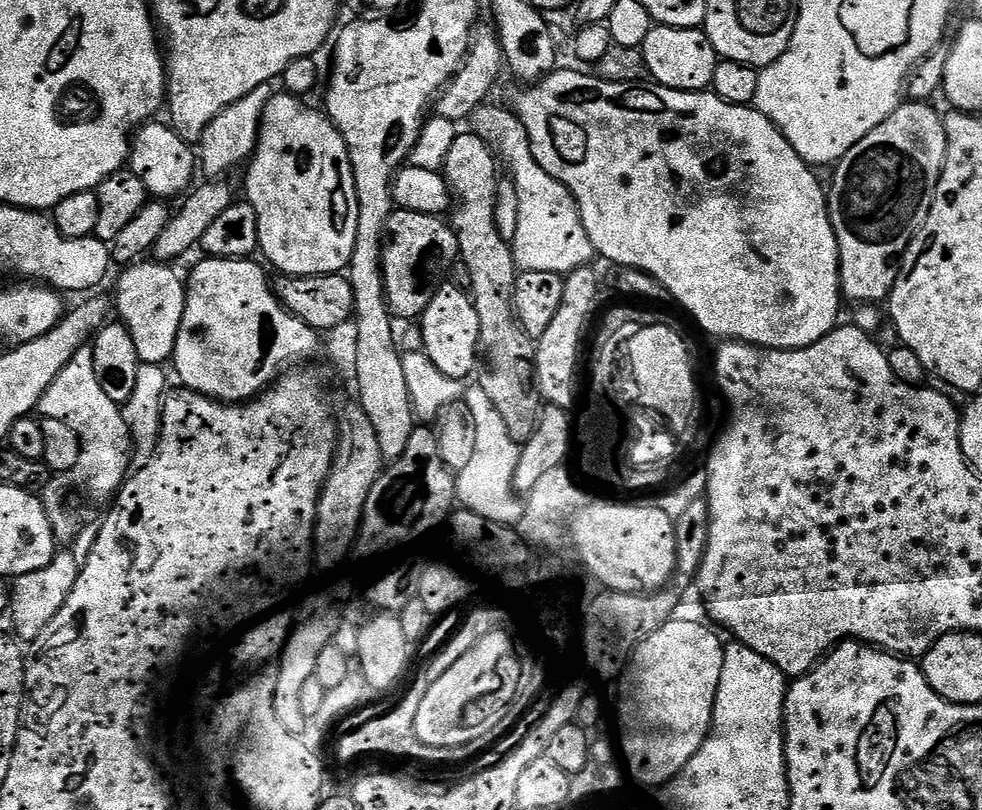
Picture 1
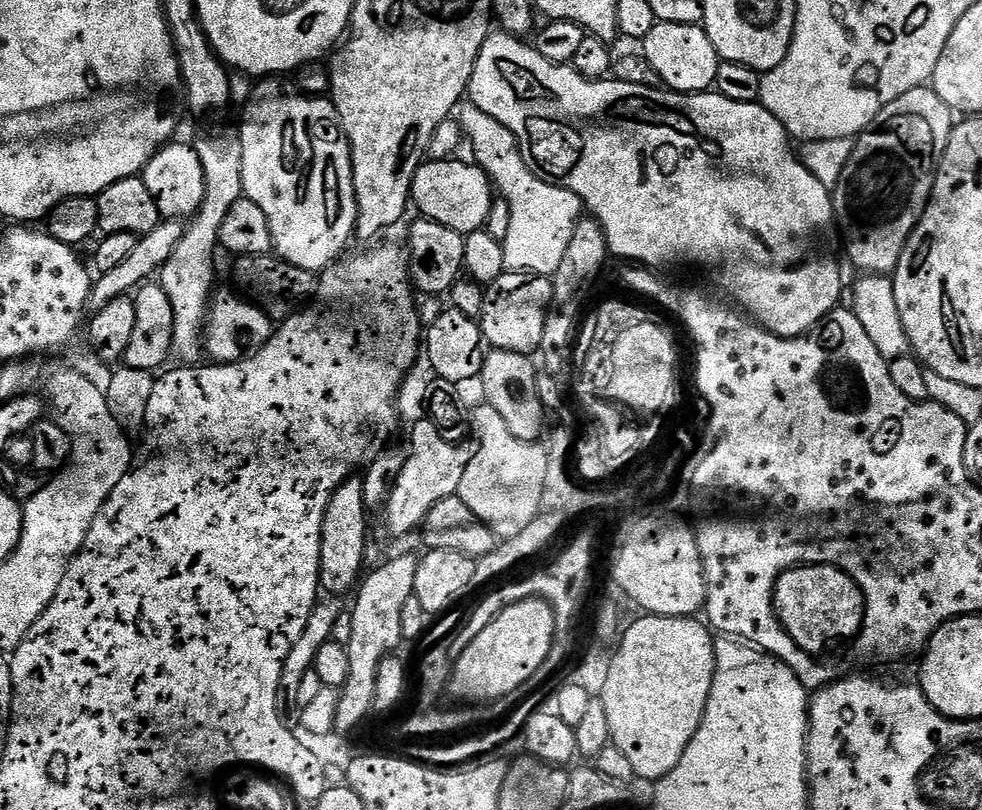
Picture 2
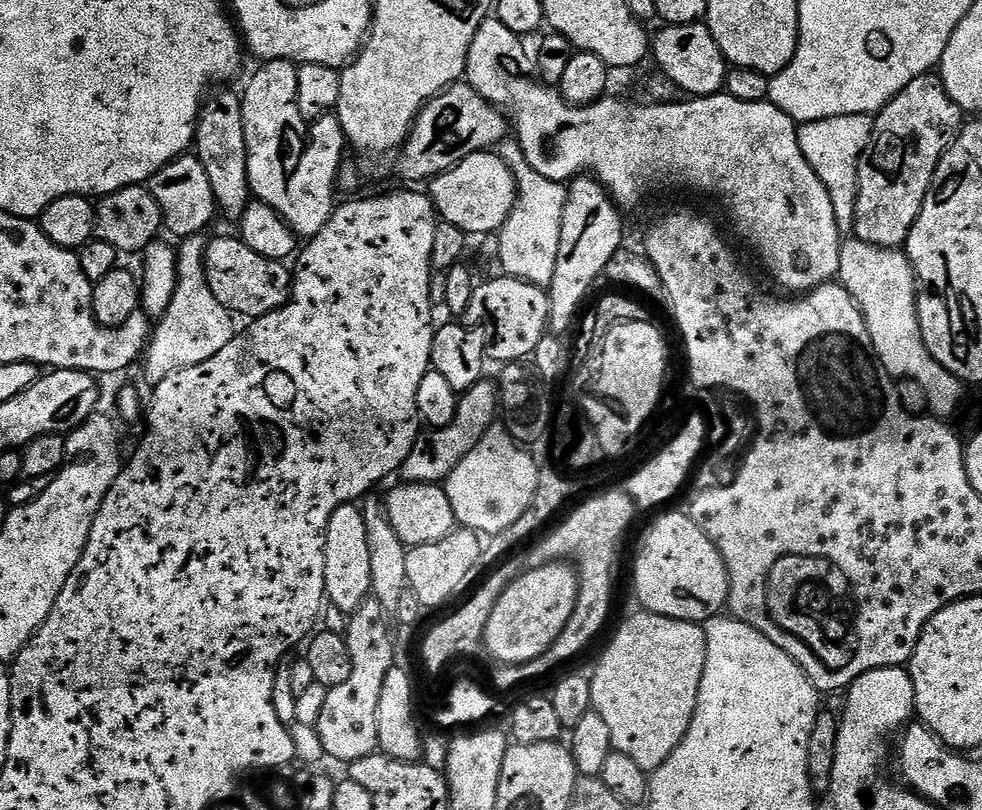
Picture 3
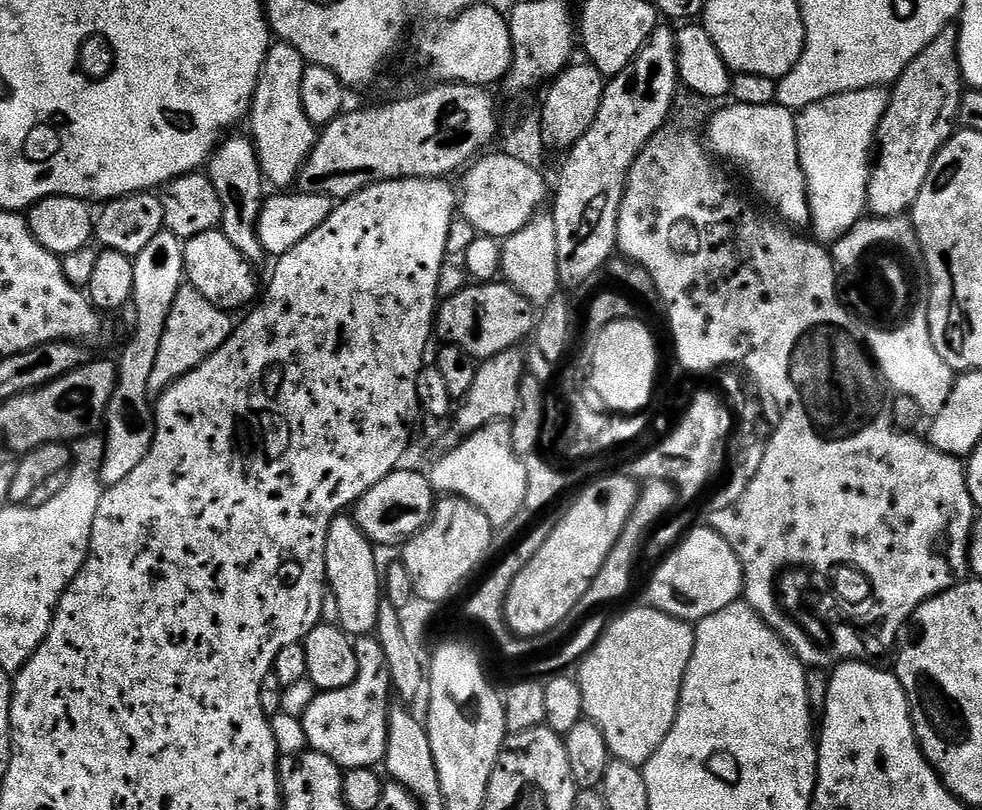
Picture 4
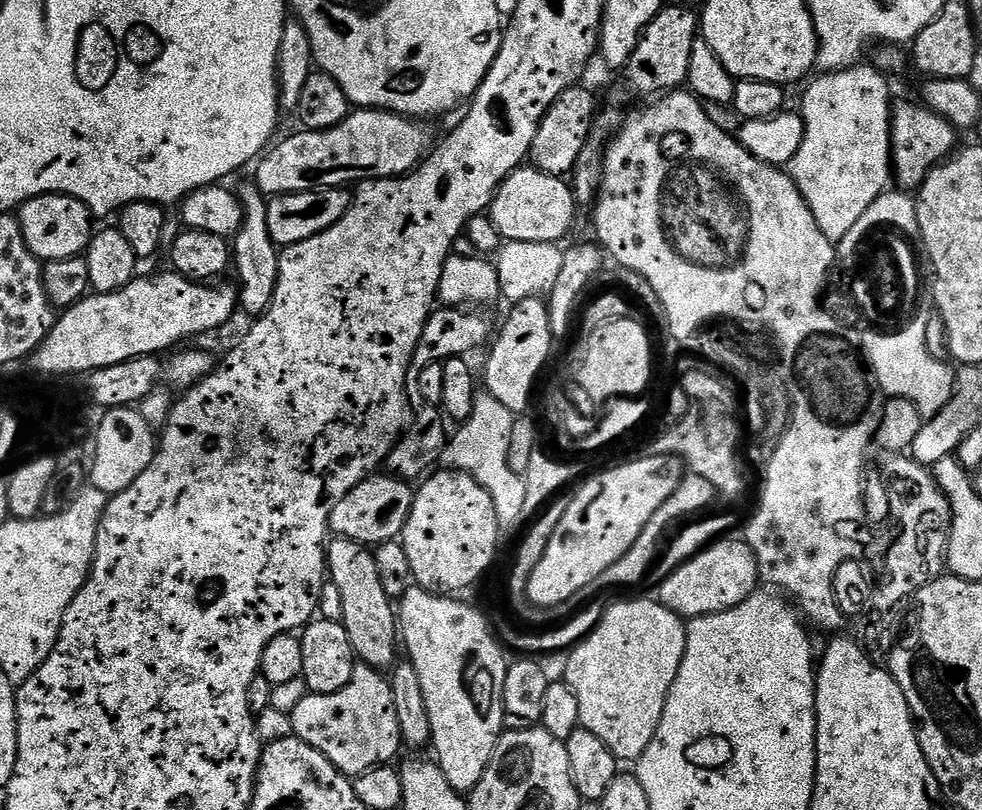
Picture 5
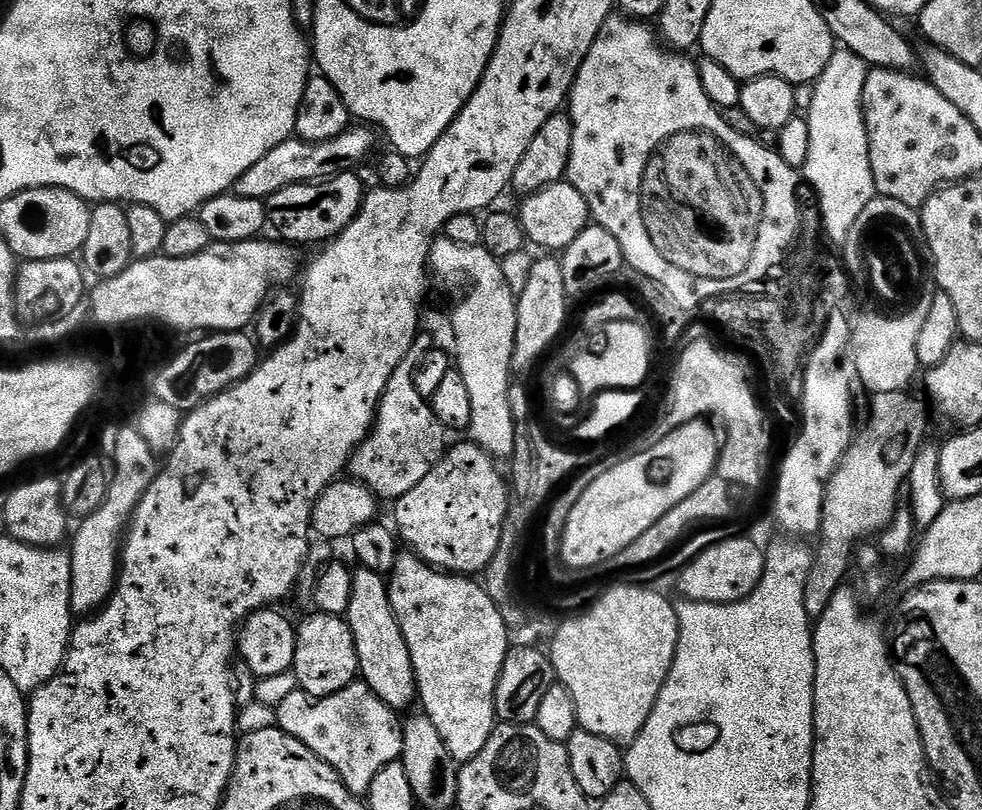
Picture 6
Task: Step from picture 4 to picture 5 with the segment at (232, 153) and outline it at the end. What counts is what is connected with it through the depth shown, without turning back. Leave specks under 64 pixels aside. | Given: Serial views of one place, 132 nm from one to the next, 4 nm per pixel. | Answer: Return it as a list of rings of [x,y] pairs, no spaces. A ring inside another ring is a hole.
[[[248,182],[241,188],[238,188],[240,205],[244,211],[242,218],[242,226],[236,231],[234,239],[230,244],[231,259],[234,261],[234,270],[236,266],[236,280],[238,285],[238,308],[241,313],[252,316],[251,318],[259,318],[263,316],[264,311],[270,306],[270,302],[274,298],[274,290],[278,282],[278,266],[280,265],[280,252],[278,246],[270,238],[270,226],[266,226],[266,214],[268,213],[268,200],[266,199],[260,187],[254,182]]]

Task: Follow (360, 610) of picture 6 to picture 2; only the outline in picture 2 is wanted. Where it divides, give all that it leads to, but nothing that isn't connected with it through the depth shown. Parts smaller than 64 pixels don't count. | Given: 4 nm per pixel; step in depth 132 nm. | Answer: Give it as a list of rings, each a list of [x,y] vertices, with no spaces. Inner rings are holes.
[[[360,478],[345,480],[336,493],[330,498],[328,509],[322,522],[322,550],[320,551],[320,586],[326,593],[333,592],[340,596],[343,592],[351,593],[361,579],[360,567],[364,564],[364,551],[368,548],[368,516],[369,509],[364,506],[364,482]]]

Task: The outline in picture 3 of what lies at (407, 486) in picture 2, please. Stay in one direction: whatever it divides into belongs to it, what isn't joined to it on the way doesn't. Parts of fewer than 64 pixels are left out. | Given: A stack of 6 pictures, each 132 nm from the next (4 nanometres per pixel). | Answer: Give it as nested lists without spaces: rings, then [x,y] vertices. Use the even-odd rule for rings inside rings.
[[[485,378],[478,381],[469,392],[463,393],[456,401],[454,422],[444,428],[425,431],[414,442],[402,469],[405,481],[413,484],[440,484],[456,469],[458,462],[478,446],[478,442],[494,427],[498,420],[500,393],[497,385]]]

